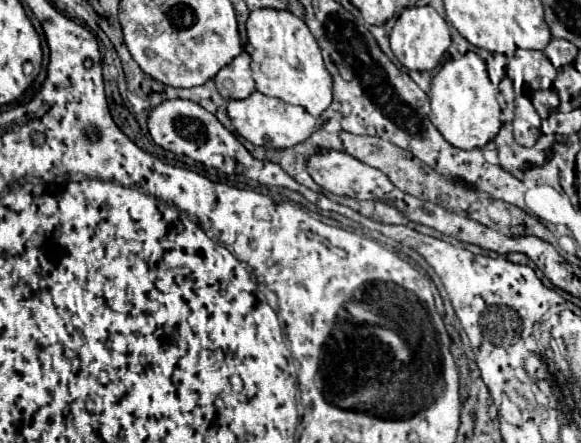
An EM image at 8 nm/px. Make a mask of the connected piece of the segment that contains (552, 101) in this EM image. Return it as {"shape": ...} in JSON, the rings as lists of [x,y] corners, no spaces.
{"shape":[[[554,89],[535,91],[535,95],[531,99],[533,99],[533,105],[541,119],[547,119],[551,115],[551,111],[555,111],[559,107],[559,97]]]}

